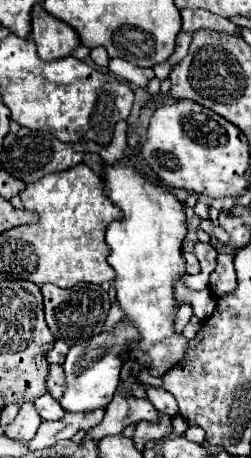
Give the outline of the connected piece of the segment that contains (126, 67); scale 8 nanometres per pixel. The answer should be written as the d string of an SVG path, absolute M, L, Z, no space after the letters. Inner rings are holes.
M111 58L109 60L109 70L113 74L117 74L119 78L135 84L135 86L141 86L145 88L147 82L153 78L153 70L151 68L141 68L141 66L135 66L131 62L125 62L121 58Z

